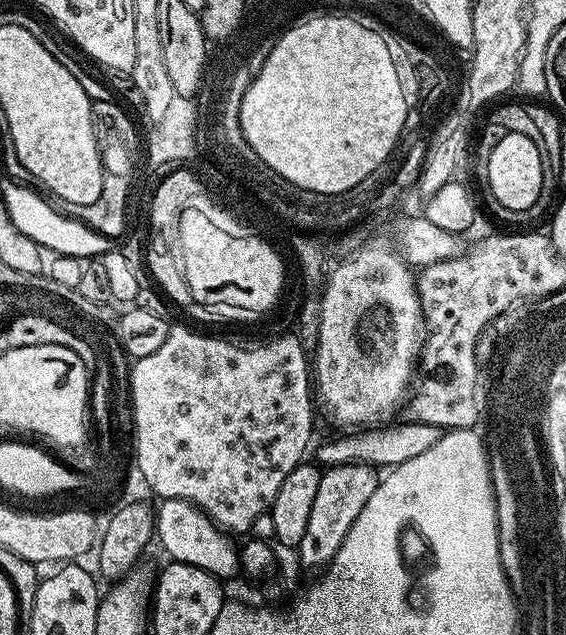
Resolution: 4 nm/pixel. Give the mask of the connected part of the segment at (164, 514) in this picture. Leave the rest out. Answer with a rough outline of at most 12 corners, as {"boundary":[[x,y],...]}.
{"boundary":[[191,501],[155,509],[155,537],[170,560],[226,579],[240,550]]}

